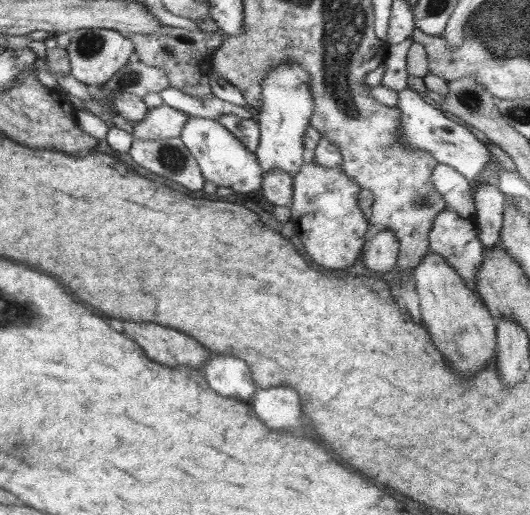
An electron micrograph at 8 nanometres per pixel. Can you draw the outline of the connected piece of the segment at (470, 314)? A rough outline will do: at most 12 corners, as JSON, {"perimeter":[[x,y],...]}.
{"perimeter":[[430,250],[412,276],[422,323],[467,377],[496,324],[478,292]]}

